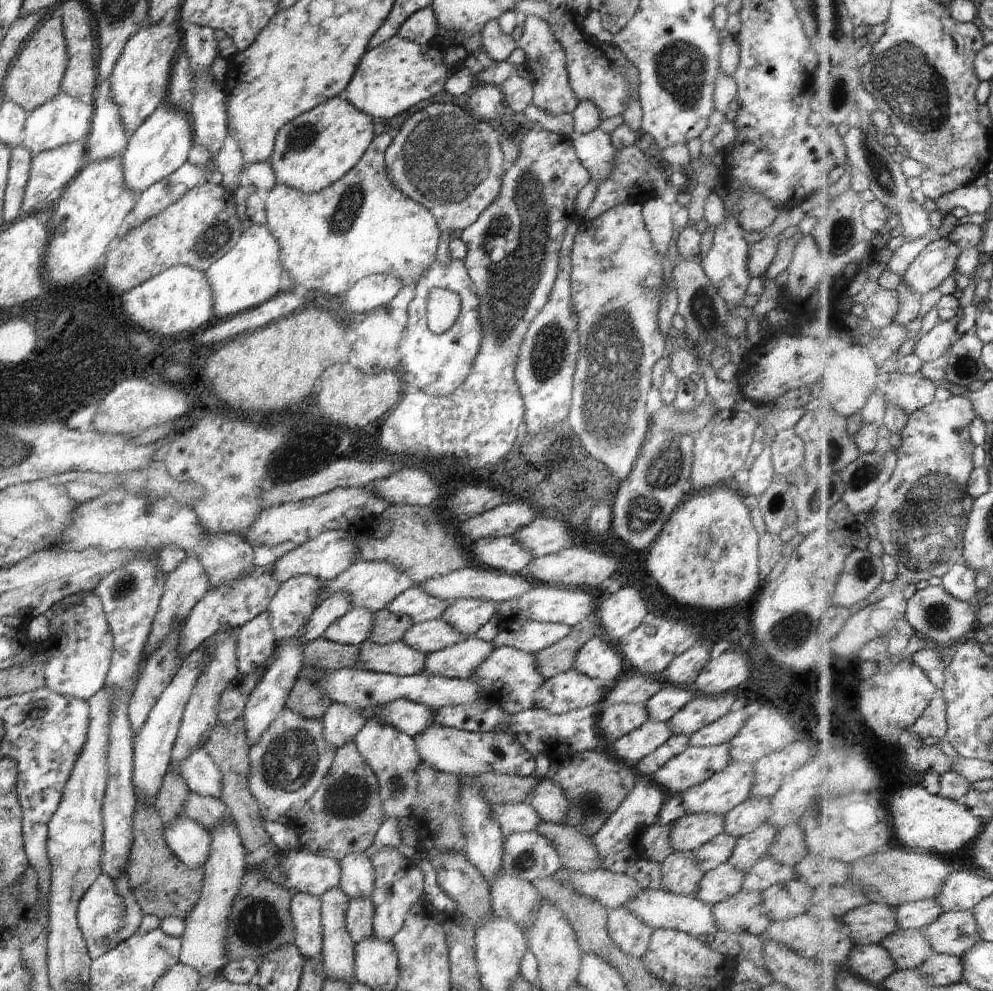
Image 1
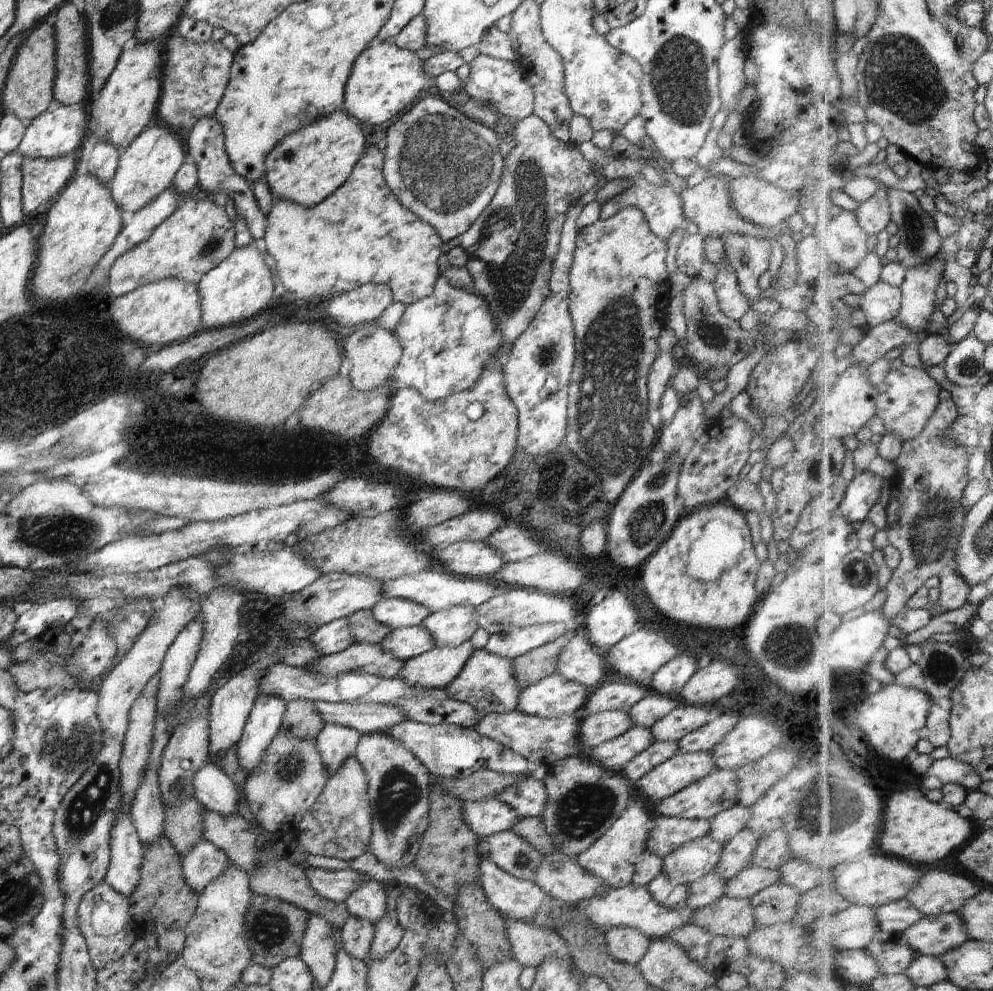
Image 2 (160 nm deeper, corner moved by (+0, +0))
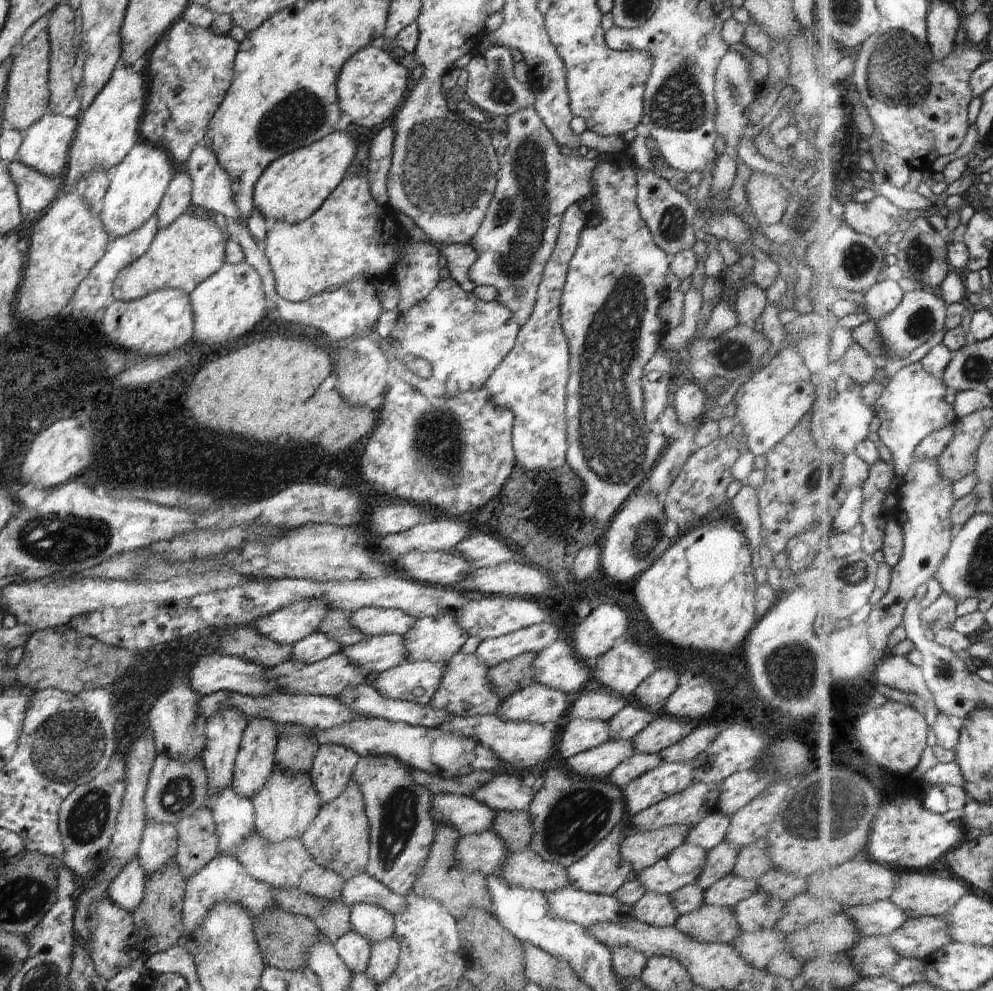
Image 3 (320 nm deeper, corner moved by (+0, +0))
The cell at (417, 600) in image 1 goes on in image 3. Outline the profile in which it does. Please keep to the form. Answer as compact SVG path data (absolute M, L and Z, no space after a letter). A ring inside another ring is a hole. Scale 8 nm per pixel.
M362 607L349 618L352 626L362 632L364 637L385 634L404 636L414 626L415 620L403 610L378 607Z

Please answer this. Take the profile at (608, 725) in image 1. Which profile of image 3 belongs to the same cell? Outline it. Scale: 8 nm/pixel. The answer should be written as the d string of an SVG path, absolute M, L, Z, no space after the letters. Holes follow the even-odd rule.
M563 720L556 754L562 758L576 756L609 739L608 723L599 720Z

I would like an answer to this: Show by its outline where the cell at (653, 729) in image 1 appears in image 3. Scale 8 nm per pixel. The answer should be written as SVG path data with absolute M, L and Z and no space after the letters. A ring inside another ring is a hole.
M608 739L597 747L566 759L568 770L582 778L608 780L609 774L623 760L635 753L633 742Z

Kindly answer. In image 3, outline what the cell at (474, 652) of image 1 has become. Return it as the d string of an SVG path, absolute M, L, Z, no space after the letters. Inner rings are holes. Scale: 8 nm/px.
M410 661L378 673L370 686L389 699L428 705L445 673L444 663Z

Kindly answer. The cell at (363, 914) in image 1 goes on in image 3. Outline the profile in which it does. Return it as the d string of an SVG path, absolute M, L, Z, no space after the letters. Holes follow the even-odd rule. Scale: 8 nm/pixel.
M352 930L337 939L333 943L333 947L352 973L366 972L366 967L370 960L372 943L365 936Z

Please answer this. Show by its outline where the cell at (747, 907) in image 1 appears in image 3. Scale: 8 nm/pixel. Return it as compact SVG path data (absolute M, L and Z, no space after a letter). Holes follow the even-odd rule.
M702 903L700 908L680 915L674 926L699 943L732 944L743 932L734 918L732 908Z

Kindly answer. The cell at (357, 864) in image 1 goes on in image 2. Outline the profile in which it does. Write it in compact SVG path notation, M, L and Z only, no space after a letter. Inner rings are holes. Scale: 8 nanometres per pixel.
M364 876L365 880L351 892L345 903L352 917L376 924L387 911L387 894L383 883Z

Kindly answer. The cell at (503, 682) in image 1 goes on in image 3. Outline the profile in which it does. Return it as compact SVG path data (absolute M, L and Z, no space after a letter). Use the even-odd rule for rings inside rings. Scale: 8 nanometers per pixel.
M458 652L445 663L445 673L442 675L442 680L438 685L437 691L430 699L430 706L440 711L446 711L450 715L462 715L463 717L473 717L476 715L494 715L499 704L502 702L491 689L489 683L488 671L486 665L480 662L478 655L471 654L465 655L462 652Z

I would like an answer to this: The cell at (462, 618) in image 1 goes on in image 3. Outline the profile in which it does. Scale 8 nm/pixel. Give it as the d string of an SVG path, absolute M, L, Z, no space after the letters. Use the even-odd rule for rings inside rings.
M452 612L420 617L403 636L405 660L446 663L460 652L468 635L458 626Z

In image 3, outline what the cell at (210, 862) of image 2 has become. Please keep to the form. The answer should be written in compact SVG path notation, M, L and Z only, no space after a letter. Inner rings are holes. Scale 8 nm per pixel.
M216 855L203 866L194 876L185 881L185 895L183 898L183 933L177 944L184 947L189 936L197 926L200 926L215 903L236 903L247 910L254 918L275 906L273 901L273 887L256 880L234 857Z

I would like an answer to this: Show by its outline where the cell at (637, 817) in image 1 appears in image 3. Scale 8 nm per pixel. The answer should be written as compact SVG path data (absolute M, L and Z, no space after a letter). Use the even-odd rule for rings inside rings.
M616 825L610 834L602 839L586 856L567 867L565 873L570 886L585 893L612 896L626 883L627 879L635 873L632 872L630 864L619 855L619 844L629 831L627 826Z

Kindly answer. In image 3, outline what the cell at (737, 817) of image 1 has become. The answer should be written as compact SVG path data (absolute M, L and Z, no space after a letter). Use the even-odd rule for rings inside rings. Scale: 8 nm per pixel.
M714 811L698 824L689 827L684 844L696 845L705 850L711 849L725 840L729 824L729 816Z

